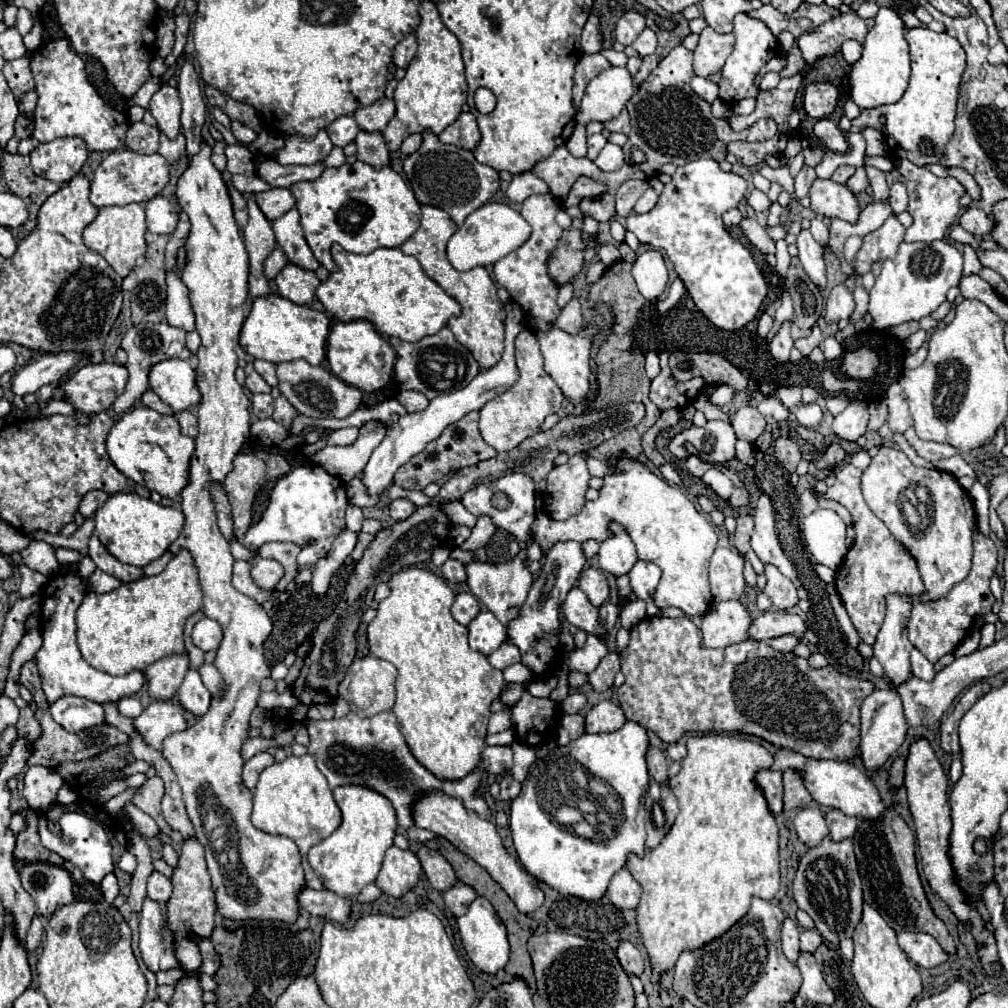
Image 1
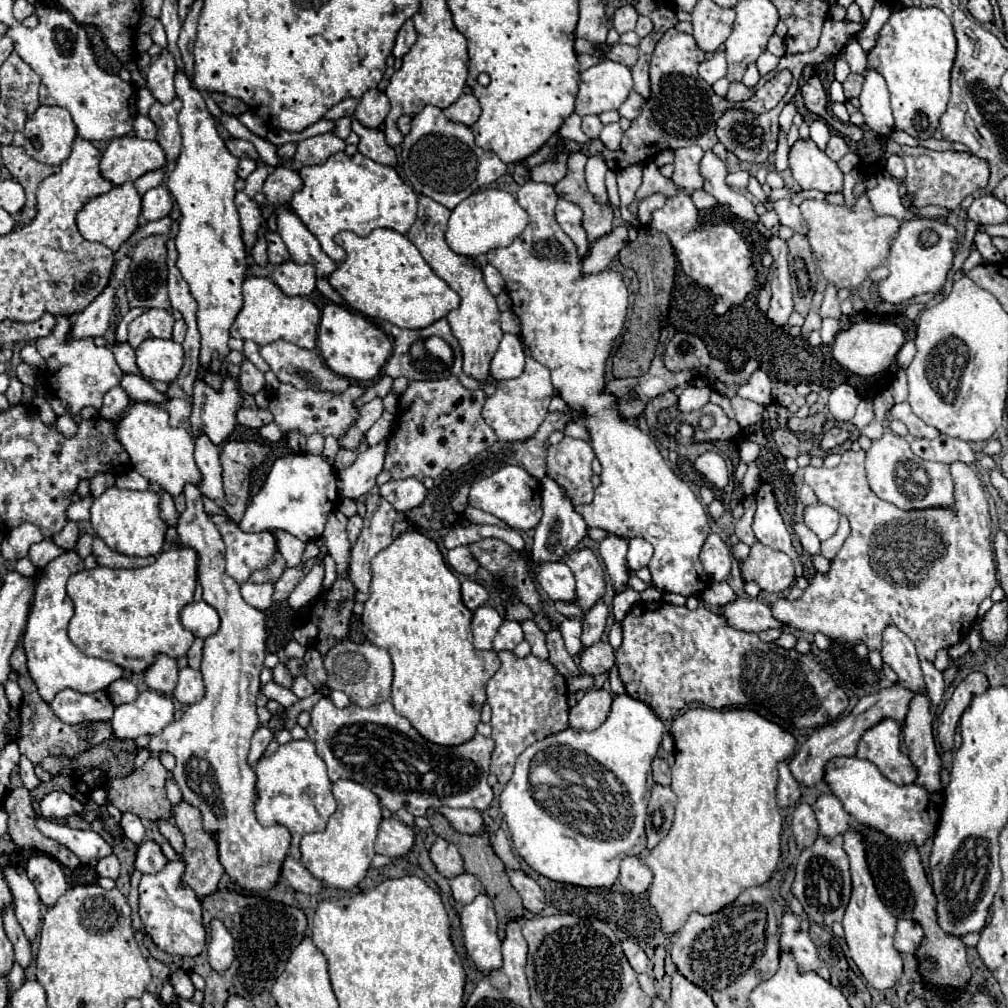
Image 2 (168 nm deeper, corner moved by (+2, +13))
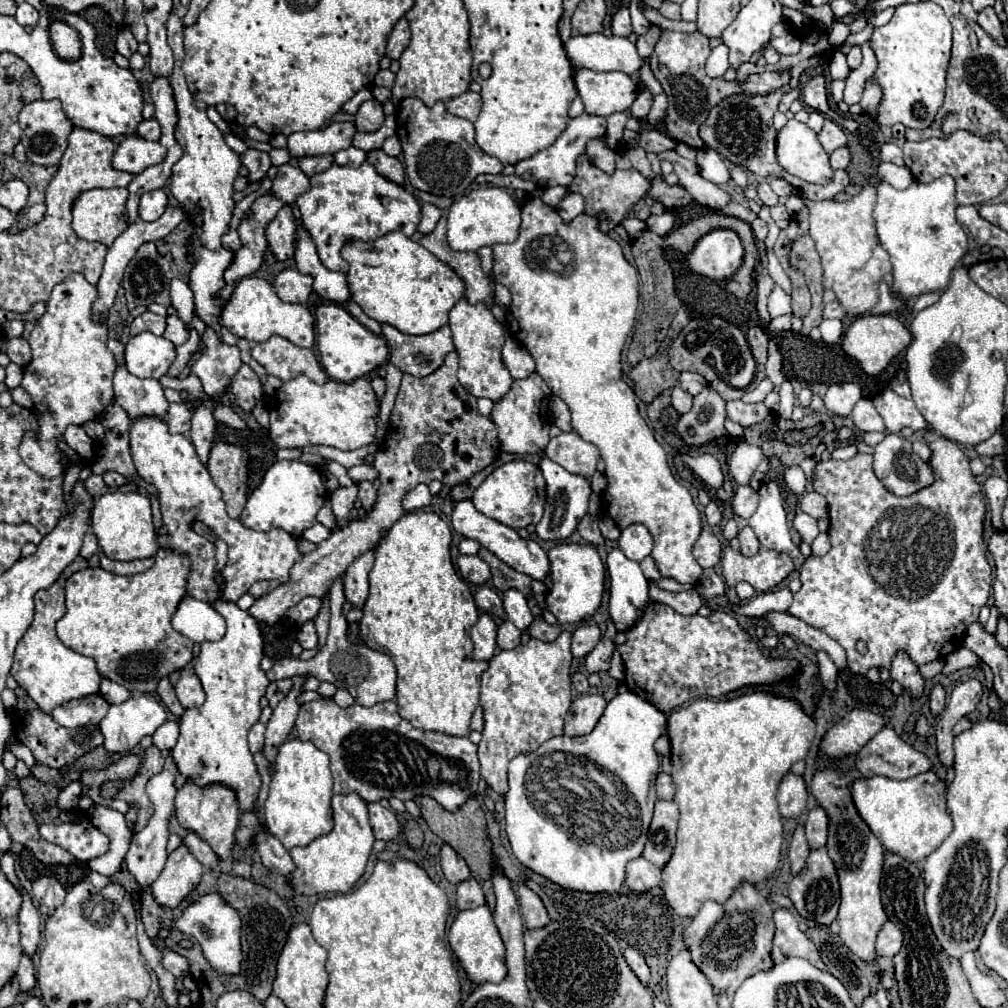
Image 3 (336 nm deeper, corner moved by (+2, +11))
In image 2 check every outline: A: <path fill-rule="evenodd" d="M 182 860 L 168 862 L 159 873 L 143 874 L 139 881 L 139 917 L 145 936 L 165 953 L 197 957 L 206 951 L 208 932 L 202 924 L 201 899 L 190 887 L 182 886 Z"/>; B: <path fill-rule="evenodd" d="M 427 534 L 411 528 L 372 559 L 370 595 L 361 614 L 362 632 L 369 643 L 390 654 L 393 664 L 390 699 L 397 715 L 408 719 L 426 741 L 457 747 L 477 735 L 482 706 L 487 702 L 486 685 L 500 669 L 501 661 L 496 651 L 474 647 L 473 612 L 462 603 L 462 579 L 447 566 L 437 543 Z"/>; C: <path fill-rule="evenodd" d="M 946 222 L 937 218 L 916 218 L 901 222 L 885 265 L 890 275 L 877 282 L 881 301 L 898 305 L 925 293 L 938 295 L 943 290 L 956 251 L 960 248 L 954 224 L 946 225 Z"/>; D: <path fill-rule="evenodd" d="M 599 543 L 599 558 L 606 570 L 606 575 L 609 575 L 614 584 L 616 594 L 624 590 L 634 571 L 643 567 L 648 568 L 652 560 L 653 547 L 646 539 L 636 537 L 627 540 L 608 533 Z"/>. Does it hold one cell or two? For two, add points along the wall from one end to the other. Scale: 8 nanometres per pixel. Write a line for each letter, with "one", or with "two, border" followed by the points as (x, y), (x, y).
A: one
B: one
C: one
D: two, border (629, 540), (626, 563), (632, 572)

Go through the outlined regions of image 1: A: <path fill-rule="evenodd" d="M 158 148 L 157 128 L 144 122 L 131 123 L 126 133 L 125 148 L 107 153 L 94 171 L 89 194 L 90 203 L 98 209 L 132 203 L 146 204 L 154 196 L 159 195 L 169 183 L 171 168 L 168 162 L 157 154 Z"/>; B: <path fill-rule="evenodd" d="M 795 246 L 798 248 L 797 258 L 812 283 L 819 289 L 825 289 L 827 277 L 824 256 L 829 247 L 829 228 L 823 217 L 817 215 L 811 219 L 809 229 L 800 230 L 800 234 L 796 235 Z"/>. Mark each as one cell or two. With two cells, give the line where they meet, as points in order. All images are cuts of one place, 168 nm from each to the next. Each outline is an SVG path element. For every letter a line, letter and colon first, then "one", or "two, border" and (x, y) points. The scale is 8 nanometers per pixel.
A: two, border (125, 147), (139, 153), (156, 153)
B: two, border (809, 229), (813, 238), (825, 250)

